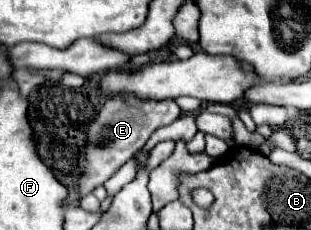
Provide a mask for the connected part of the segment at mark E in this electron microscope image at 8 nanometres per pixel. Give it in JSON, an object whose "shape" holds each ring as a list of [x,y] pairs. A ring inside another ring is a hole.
{"shape":[[[117,96],[111,102],[107,100],[99,110],[97,118],[87,126],[87,144],[85,144],[85,166],[83,174],[77,180],[77,190],[81,196],[93,192],[93,188],[101,186],[109,180],[129,158],[135,156],[137,150],[145,146],[151,134],[159,126],[167,126],[179,118],[179,106],[175,100],[163,102],[139,102],[131,96]]]}

